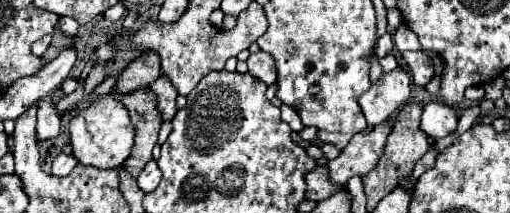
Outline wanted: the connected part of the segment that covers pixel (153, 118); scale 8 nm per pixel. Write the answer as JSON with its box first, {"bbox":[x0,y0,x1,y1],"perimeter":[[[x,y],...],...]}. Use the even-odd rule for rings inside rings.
{"bbox":[119,89,161,177],"perimeter":[[[141,89],[131,97],[119,99],[127,107],[135,127],[135,145],[131,149],[129,159],[123,165],[123,171],[127,171],[131,177],[137,177],[143,171],[143,167],[151,161],[151,149],[157,143],[157,133],[161,127],[159,111],[155,105],[155,97],[149,89]]]}

